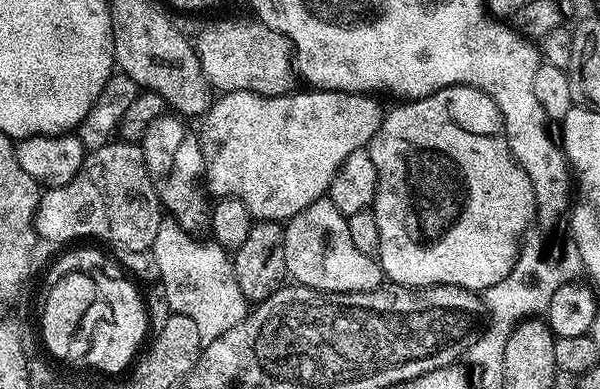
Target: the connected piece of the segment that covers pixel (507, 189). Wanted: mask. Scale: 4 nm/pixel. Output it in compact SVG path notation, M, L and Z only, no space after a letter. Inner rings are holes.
M453 84L449 88L440 88L429 96L419 96L408 102L401 102L398 108L384 113L381 129L373 135L373 141L367 145L371 154L371 162L375 162L377 171L377 193L373 199L371 210L375 214L375 223L379 226L379 250L376 259L381 265L381 271L386 281L401 284L404 288L426 288L432 284L454 284L460 288L468 288L477 294L482 290L495 286L515 266L517 253L523 237L530 231L529 223L535 220L537 203L531 186L531 178L521 165L514 160L509 142L505 138L505 127L501 121L495 102L487 94L467 84Z

